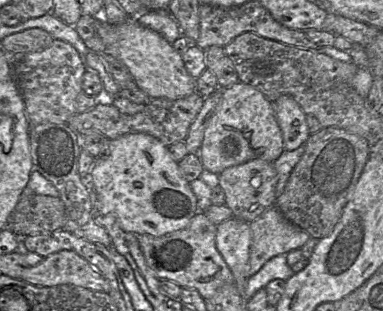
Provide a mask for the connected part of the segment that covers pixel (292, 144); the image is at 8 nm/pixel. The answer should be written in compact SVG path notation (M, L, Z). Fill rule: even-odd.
M289 95L273 102L273 108L283 135L284 149L293 151L303 146L310 137L306 114Z

